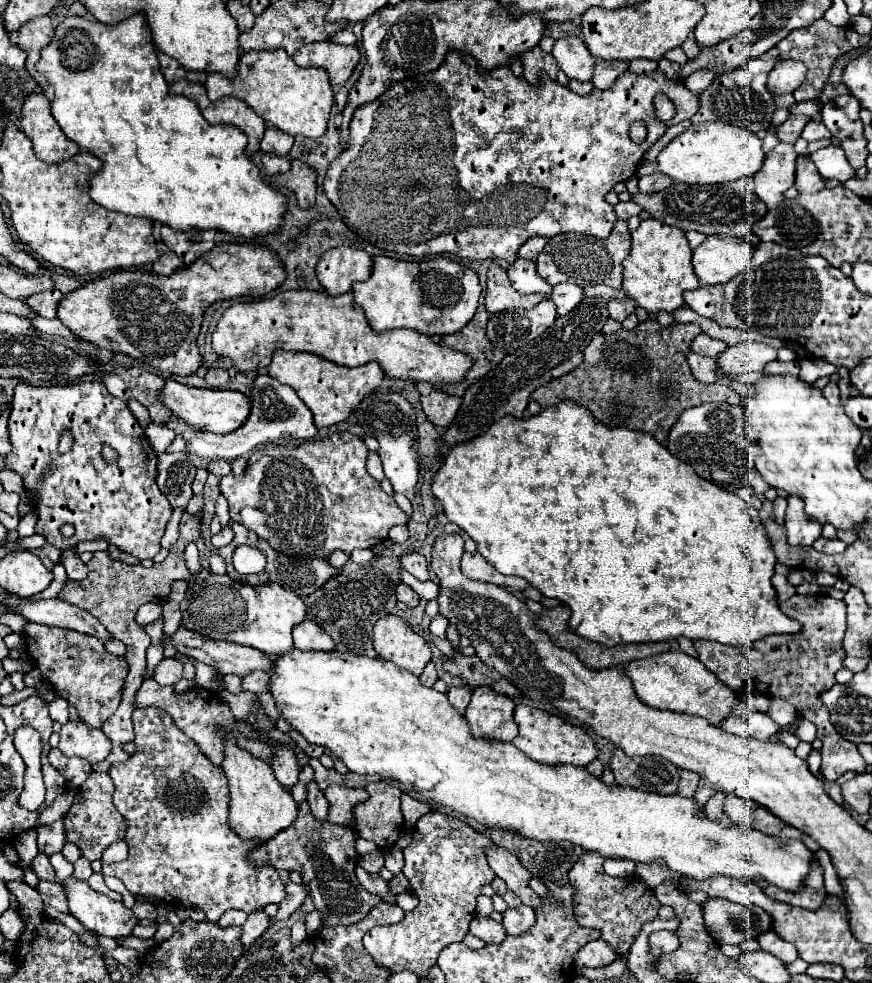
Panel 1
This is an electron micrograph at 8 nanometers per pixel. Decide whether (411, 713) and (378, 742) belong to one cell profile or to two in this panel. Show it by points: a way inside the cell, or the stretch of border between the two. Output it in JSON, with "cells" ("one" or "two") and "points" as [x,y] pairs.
{"cells":"one","points":[[395,728]]}

